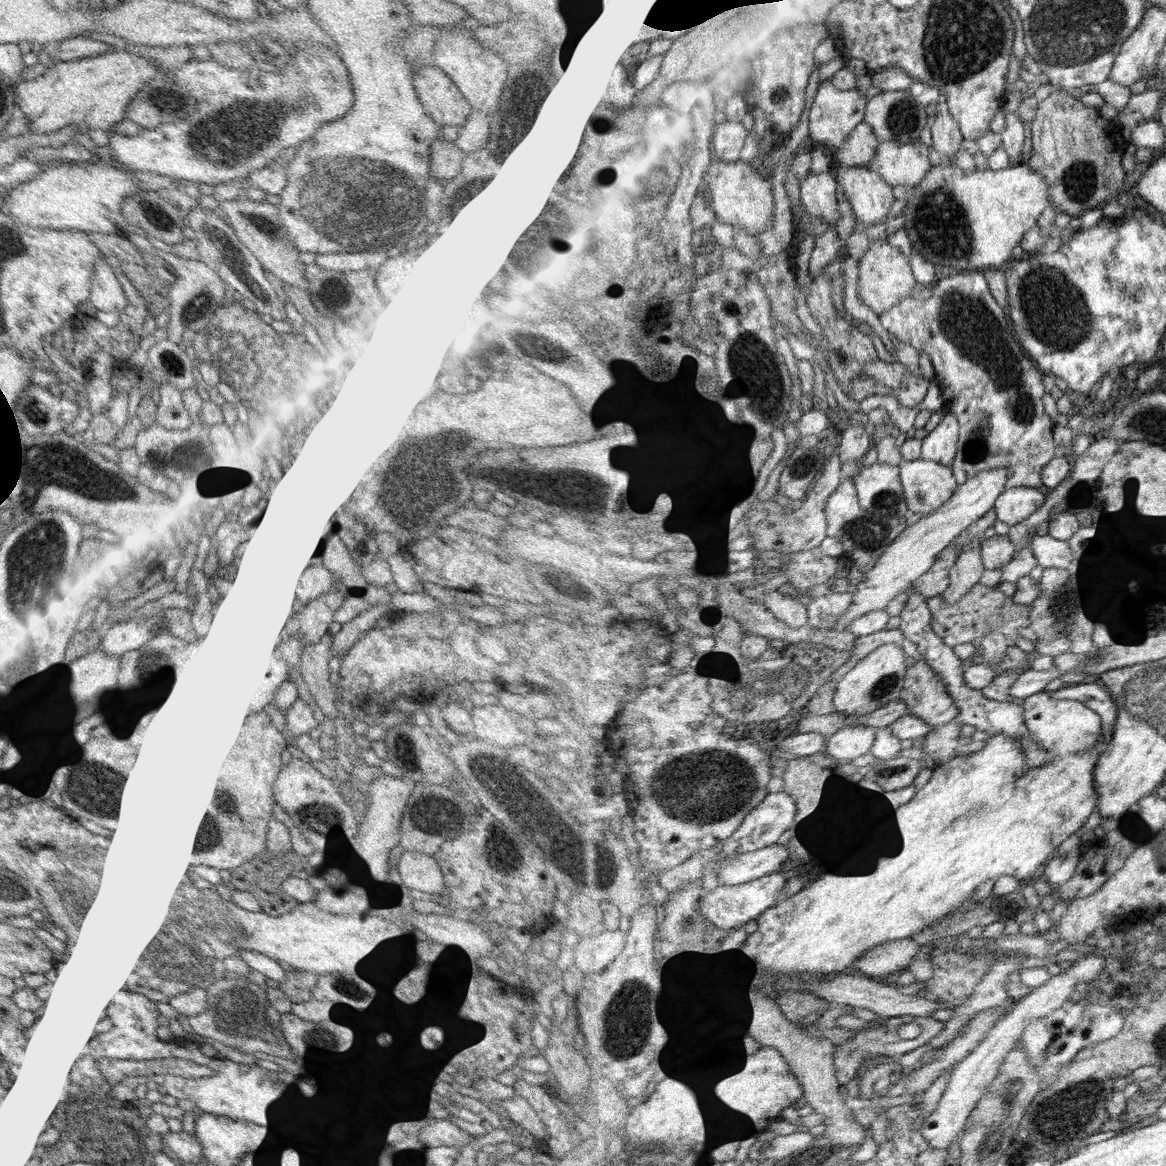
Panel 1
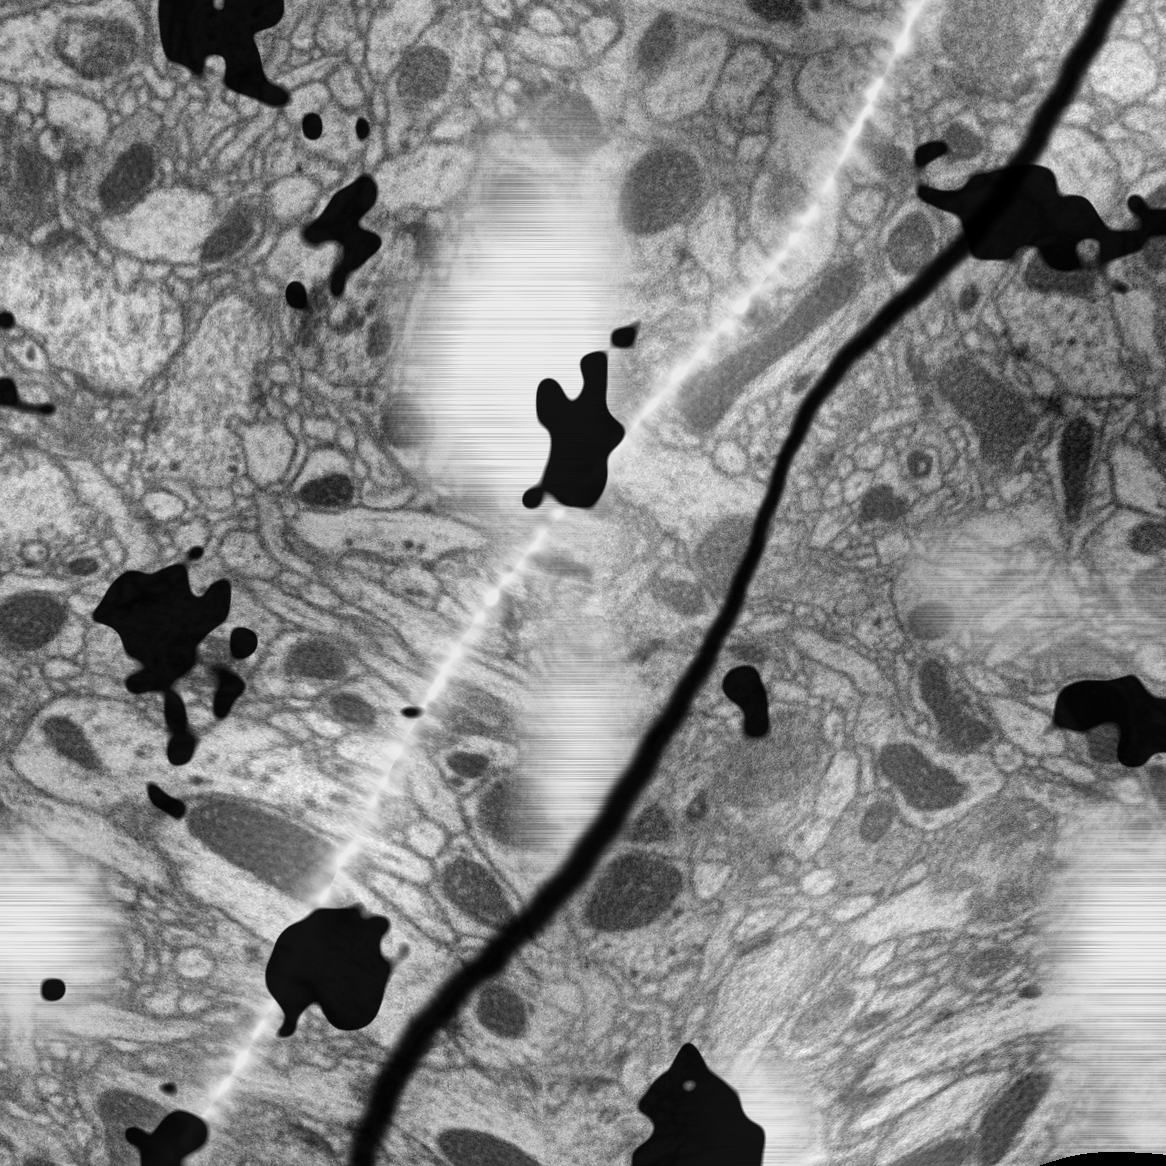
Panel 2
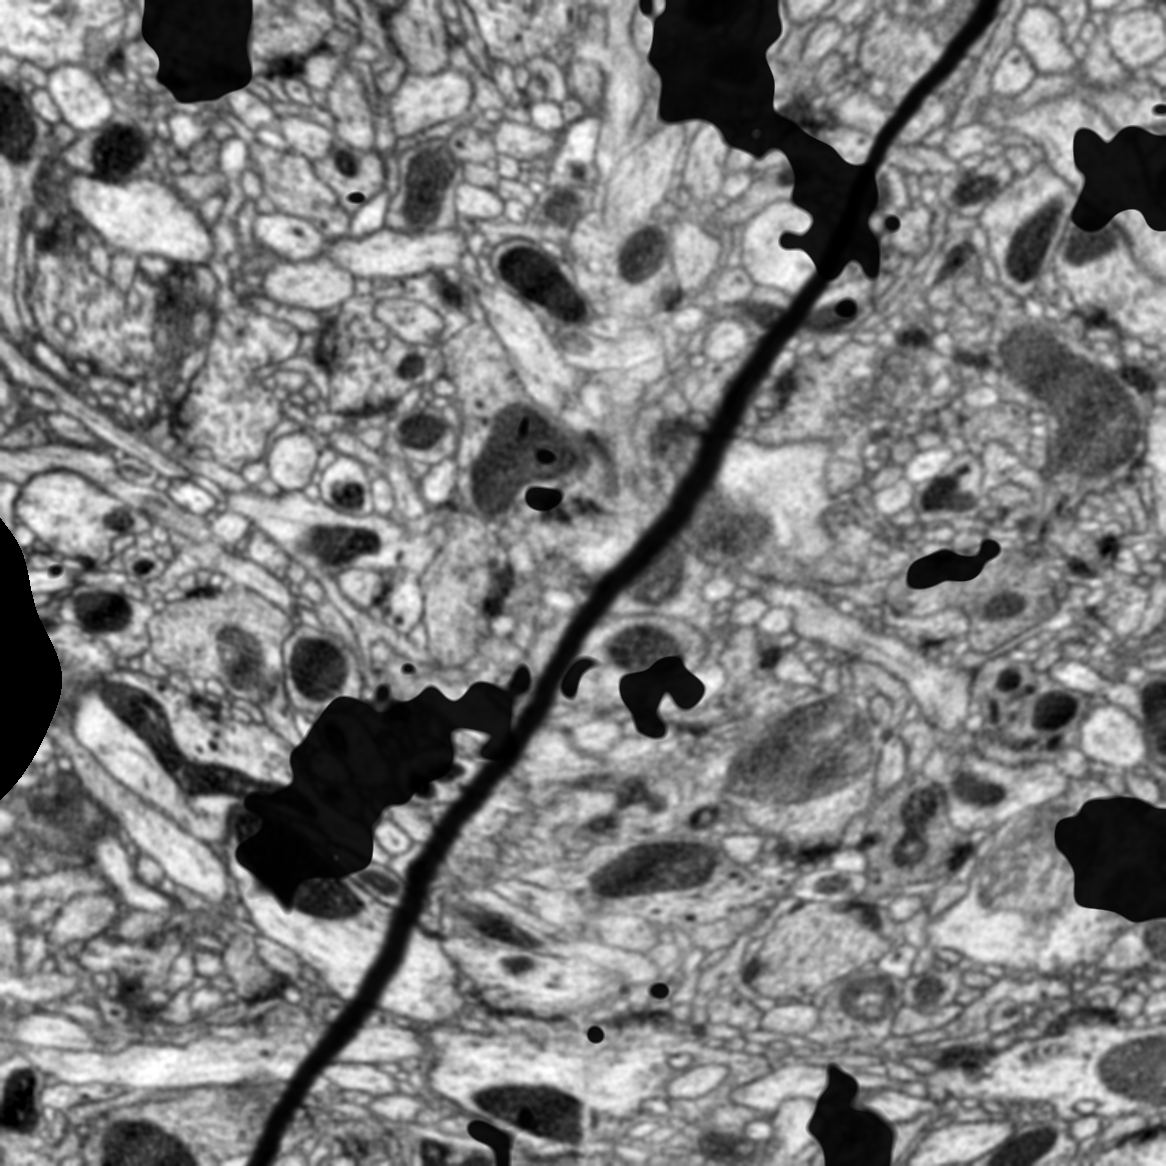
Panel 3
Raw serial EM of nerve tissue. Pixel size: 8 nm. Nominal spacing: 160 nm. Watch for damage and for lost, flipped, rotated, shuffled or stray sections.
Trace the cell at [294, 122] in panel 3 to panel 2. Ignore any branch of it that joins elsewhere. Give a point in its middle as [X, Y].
[303, 101]

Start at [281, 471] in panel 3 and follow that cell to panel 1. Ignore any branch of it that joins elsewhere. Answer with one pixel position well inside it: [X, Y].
[943, 444]

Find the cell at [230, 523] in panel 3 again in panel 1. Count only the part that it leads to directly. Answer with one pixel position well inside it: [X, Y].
[998, 550]

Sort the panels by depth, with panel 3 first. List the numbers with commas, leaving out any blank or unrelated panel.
3, 2, 1

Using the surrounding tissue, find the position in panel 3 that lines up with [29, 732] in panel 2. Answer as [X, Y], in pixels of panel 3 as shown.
[111, 707]

